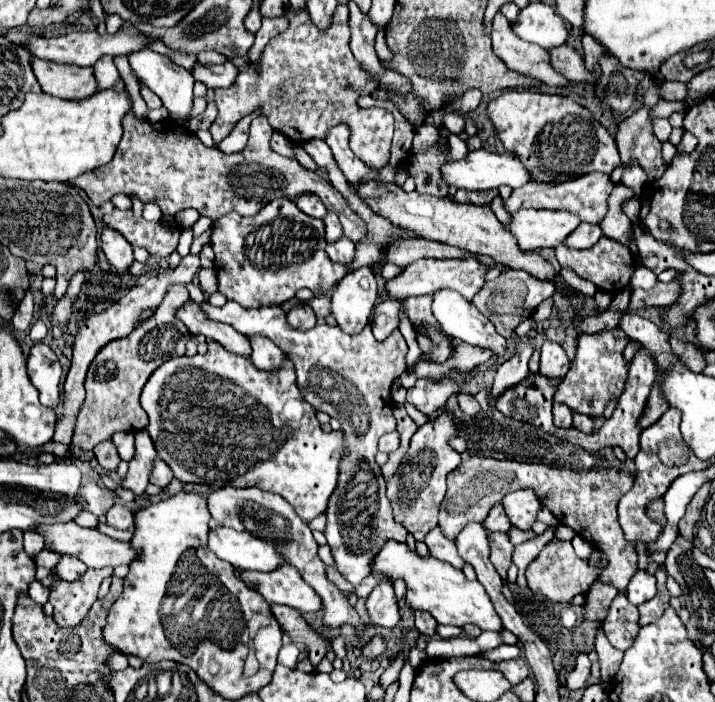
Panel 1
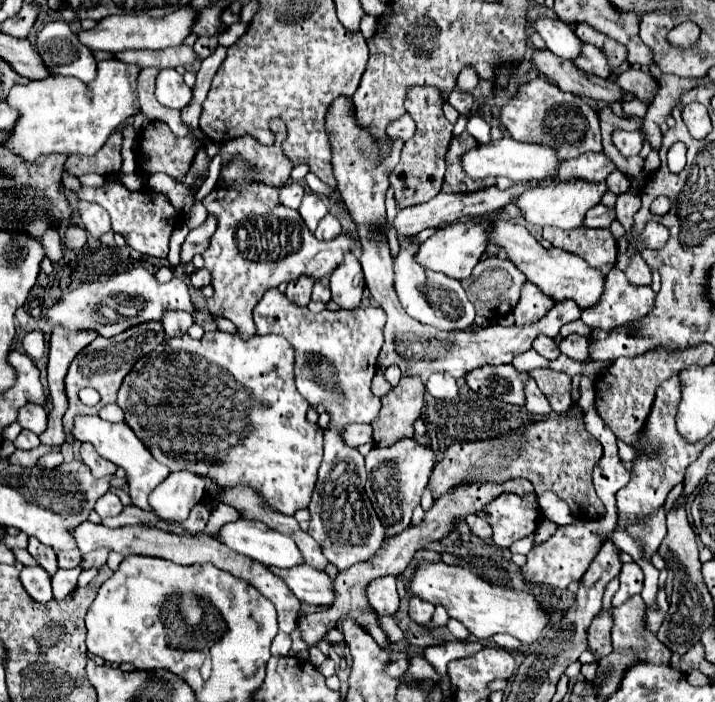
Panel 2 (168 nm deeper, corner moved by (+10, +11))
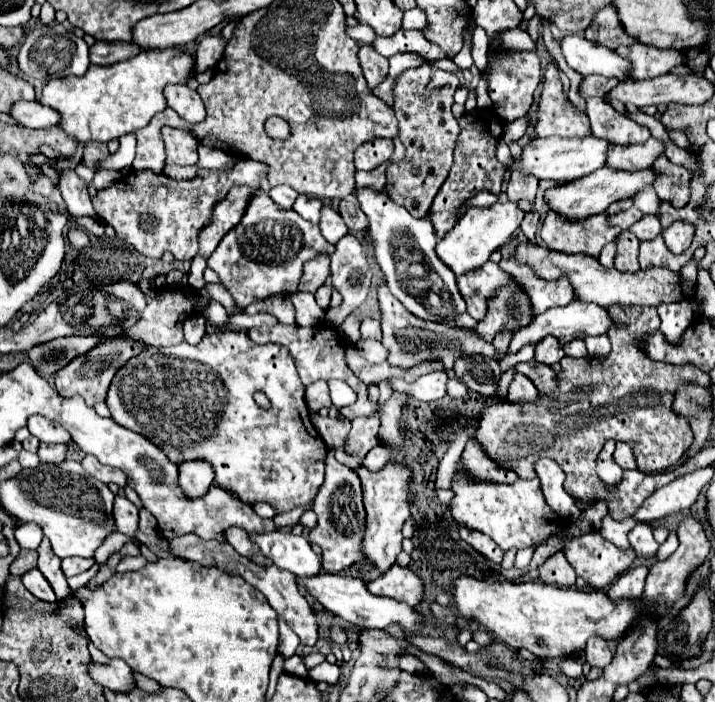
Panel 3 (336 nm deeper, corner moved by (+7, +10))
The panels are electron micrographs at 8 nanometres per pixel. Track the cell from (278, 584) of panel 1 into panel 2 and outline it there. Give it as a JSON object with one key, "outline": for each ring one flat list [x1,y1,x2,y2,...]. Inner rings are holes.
{"outline":[[298,565,296,569,288,569,284,581,292,589,292,593,310,605,330,607,334,603,334,583,328,573,314,569,312,565]]}

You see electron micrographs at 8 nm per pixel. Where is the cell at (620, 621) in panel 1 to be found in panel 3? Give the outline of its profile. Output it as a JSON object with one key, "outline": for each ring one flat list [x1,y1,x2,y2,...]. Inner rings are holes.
{"outline":[[591,638,591,642,587,642,587,646,585,646,585,652,587,652,587,662,597,668,605,668,613,658,613,654,611,654,607,642,603,642,603,638]]}

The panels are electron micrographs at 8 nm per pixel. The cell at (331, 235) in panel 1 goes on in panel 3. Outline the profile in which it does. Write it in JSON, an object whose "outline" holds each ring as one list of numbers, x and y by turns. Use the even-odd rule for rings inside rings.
{"outline":[[297,196,293,210,297,210,299,216,303,216,305,220,319,224,319,210,323,208,323,202,319,202,317,198,307,198,307,196]]}

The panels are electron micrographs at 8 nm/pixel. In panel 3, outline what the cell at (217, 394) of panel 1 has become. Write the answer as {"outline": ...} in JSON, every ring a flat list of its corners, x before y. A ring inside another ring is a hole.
{"outline":[[215,330,203,336,197,346,181,342,177,346,149,346,139,356,131,358,113,378,107,392,111,418,143,434,159,446,173,464,203,458,215,470,215,484,237,494,241,502,267,502,277,512,289,512,297,506,313,504,313,498,323,484,327,444,309,422,305,404,305,386,299,378,295,360,289,350,279,344,255,344,245,332],[265,392,271,408,263,410,255,404,253,394]]}

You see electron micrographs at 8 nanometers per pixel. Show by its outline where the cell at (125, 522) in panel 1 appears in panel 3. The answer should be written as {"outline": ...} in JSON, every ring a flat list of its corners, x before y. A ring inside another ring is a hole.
{"outline":[[123,494,115,496,115,504,113,504,113,518,115,524,119,528,119,532,127,534,127,536,135,536,137,530,137,522,139,522,139,510,133,502,129,502]]}

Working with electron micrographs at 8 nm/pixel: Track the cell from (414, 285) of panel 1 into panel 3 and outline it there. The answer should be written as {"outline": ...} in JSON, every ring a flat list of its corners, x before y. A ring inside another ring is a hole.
{"outline":[[495,202,489,208,471,208,455,224,455,228,449,230,445,234,445,238,441,238,437,242,435,252,439,254,439,258,445,266,449,266,457,276,461,276,469,270,483,266,489,260,491,252,497,250,499,246,503,246,511,238,511,234,519,228,523,216,525,216,525,212,515,202,505,202,505,204]]}

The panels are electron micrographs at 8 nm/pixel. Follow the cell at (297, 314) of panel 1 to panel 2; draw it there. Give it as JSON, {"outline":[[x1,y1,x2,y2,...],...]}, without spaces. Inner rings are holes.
{"outline":[[298,277,296,281,290,281,288,283,288,291,286,291,286,297,290,301,294,301,296,305,304,307,308,305,310,301,310,293,312,293,312,287,314,287,314,279,312,277]]}

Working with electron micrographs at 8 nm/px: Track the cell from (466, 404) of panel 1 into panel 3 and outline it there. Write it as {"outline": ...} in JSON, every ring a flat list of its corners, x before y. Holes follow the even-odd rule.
{"outline":[[441,370,441,372,431,372,431,374,425,374,421,376,417,382,413,384,405,384,403,380,395,380,393,382,393,388,397,392,407,392,411,394,413,398,417,400,423,400,423,402,431,402,431,400,439,400,447,394,447,374]]}

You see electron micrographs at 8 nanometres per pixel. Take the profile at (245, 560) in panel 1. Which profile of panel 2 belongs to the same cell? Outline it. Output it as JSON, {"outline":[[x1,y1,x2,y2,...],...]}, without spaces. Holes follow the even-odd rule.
{"outline":[[240,519,236,523,226,523,220,529,218,539,236,553,252,557,264,565,290,569,304,563,294,539,270,529,262,521]]}

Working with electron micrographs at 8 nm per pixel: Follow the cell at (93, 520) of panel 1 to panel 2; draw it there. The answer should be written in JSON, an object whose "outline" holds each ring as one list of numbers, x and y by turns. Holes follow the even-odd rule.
{"outline":[[132,504,125,506,119,515,102,519,101,523,109,528,118,528,126,525,161,521,152,511,144,511]]}

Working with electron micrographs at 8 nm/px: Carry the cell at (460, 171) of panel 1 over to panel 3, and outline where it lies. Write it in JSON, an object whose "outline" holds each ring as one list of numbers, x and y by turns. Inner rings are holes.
{"outline":[[595,136,589,138,535,138,527,146,523,146,519,158,511,158,509,168,521,170,525,174,535,176,537,180,575,180,581,176,591,174,593,170,601,168,605,164,605,152,609,148,609,142,599,140]]}

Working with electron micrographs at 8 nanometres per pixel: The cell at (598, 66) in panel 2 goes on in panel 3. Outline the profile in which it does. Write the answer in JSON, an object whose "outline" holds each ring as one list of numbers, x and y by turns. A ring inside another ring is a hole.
{"outline":[[643,44,619,46,617,54,623,54,631,62,631,70,635,70,635,80,667,74,683,62,683,54,677,50,657,50]]}

